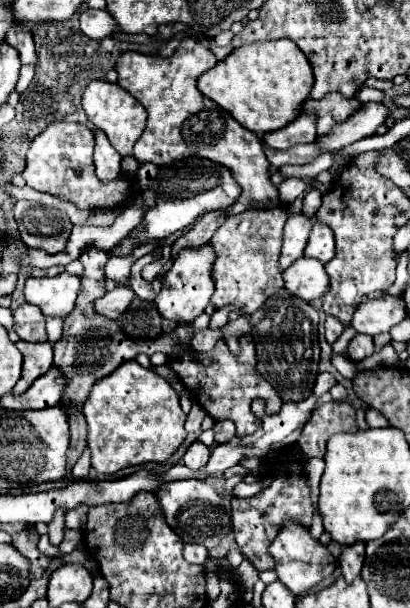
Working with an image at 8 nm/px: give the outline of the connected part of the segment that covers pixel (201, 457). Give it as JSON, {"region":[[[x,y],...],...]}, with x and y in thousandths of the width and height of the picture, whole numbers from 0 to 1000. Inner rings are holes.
{"region":[[[480,725],[456,735],[451,752],[446,752],[446,762],[451,762],[461,771],[485,775],[485,771],[495,771],[495,768],[505,765],[505,758],[510,758],[510,735],[500,735],[500,732],[480,729]]]}

